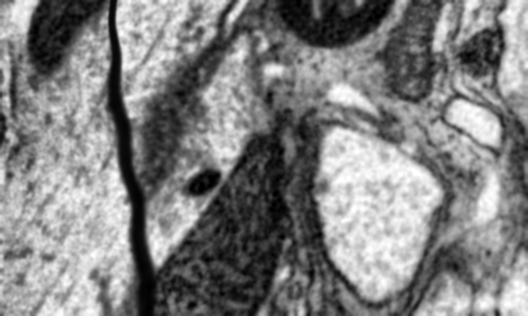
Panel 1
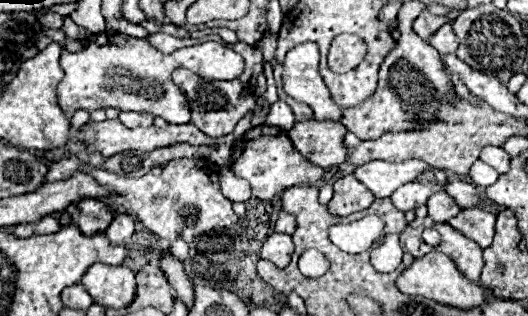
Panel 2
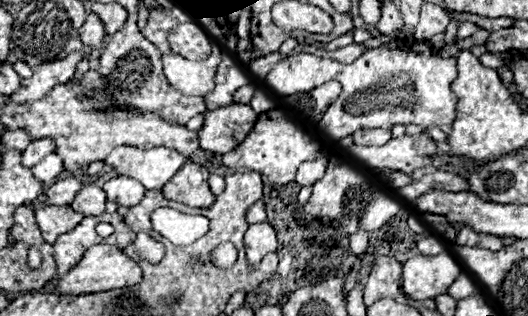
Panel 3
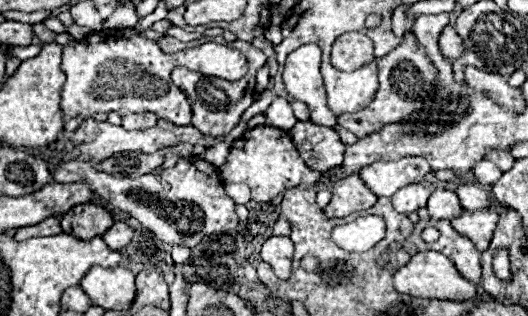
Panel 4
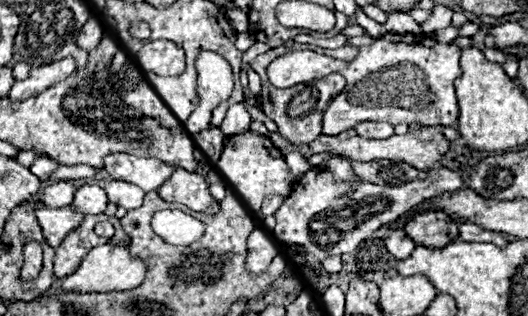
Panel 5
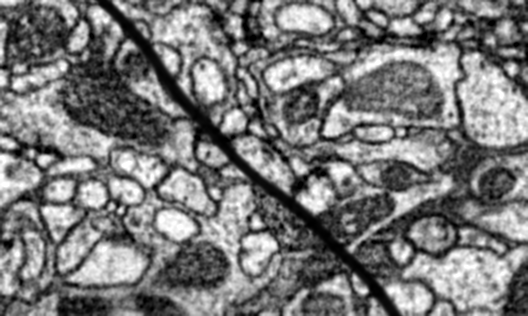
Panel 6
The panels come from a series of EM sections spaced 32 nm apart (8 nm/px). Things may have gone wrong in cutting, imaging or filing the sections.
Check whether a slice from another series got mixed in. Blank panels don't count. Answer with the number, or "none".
1

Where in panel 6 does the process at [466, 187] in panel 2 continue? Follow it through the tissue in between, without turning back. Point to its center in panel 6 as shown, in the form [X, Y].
[60, 191]

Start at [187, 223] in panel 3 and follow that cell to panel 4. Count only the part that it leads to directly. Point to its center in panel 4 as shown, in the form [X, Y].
[358, 236]

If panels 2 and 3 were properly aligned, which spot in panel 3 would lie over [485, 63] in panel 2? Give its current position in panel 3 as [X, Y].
[54, 52]

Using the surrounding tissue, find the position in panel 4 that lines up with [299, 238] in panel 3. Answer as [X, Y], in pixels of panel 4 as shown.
[239, 248]

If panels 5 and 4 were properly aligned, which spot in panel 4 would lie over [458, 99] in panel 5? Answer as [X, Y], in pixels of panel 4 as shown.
[61, 94]

